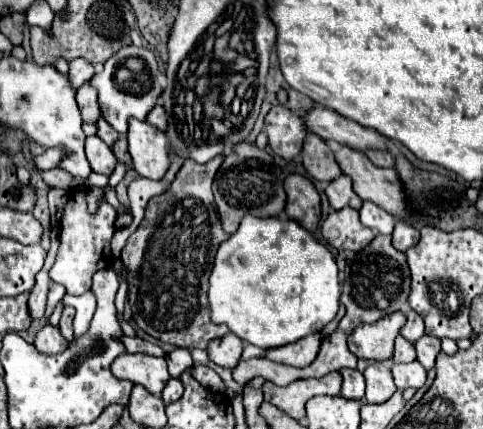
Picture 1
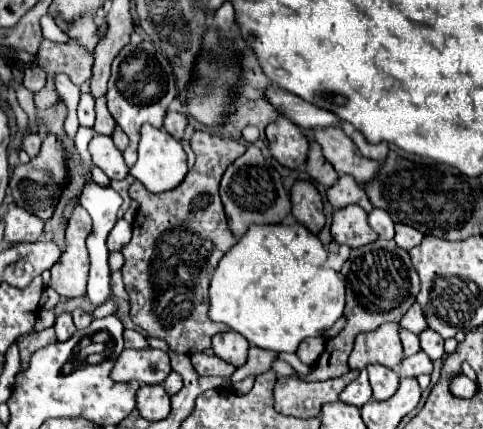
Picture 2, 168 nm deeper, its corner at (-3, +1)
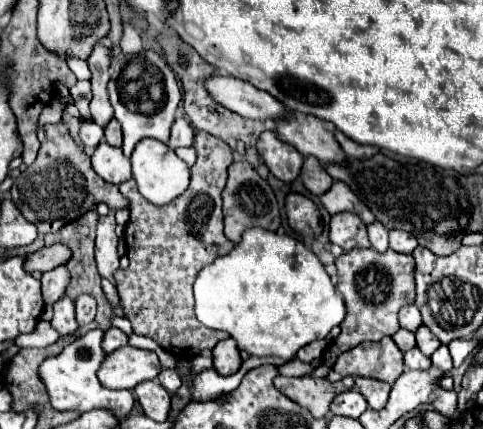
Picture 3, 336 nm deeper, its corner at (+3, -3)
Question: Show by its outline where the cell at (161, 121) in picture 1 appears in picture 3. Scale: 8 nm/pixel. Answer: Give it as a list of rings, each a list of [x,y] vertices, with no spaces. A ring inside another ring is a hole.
[[[178,116],[172,124],[172,130],[170,130],[170,140],[168,140],[168,146],[170,148],[178,148],[178,146],[192,146],[192,136],[194,136],[194,130],[190,128],[188,120]]]

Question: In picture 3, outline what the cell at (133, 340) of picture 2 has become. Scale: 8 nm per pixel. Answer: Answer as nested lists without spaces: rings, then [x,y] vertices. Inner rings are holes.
[[[110,328],[106,334],[104,334],[104,342],[102,342],[102,348],[104,352],[114,352],[122,346],[128,344],[128,336],[120,330],[120,328]]]

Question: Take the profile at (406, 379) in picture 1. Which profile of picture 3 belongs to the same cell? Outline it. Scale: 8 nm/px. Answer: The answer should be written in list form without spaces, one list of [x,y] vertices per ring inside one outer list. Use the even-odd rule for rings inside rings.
[[[414,348],[404,354],[404,366],[414,368],[414,370],[428,370],[432,364],[430,364],[428,356],[424,356],[418,348]]]

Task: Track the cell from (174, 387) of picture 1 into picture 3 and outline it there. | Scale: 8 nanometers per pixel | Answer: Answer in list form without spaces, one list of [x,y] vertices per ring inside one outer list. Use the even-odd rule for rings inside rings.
[[[164,368],[160,374],[158,374],[158,382],[172,394],[172,392],[176,392],[178,388],[180,388],[180,376],[178,376],[178,370],[168,370],[168,368]]]

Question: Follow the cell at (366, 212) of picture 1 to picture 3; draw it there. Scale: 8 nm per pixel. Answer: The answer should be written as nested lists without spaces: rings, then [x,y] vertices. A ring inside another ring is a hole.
[[[372,222],[368,224],[368,236],[372,242],[372,248],[378,252],[386,252],[388,250],[388,230],[386,226],[382,226],[382,222]]]

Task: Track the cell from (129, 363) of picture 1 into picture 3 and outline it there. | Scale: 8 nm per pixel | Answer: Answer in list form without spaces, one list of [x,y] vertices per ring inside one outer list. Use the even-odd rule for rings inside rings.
[[[124,346],[106,356],[98,370],[98,380],[112,390],[132,390],[140,382],[154,380],[160,370],[162,366],[156,352]]]

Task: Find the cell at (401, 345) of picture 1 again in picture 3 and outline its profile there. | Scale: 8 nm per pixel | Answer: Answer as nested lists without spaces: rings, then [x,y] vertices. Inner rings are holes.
[[[398,330],[394,336],[392,336],[392,340],[396,342],[396,346],[402,350],[402,352],[406,352],[406,350],[412,350],[414,346],[416,346],[416,340],[414,340],[414,334],[410,332],[410,330]]]

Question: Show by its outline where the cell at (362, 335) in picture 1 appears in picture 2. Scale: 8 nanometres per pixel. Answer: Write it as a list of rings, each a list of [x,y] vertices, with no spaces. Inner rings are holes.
[[[388,322],[374,332],[358,334],[348,360],[350,370],[364,370],[368,364],[382,364],[390,370],[396,370],[404,358],[398,330],[400,326],[396,322]]]

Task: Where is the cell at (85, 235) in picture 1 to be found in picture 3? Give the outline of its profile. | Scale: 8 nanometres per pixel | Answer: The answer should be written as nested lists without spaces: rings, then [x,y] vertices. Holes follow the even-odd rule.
[[[58,266],[58,268],[50,270],[50,272],[44,272],[40,282],[42,282],[44,302],[46,304],[54,304],[66,292],[66,288],[70,284],[70,272],[66,270],[66,266]]]

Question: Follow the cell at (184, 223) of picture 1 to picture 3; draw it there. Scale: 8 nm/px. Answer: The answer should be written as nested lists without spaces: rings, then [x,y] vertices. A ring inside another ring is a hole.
[[[206,132],[194,134],[192,148],[198,154],[196,164],[190,168],[192,180],[188,190],[174,202],[154,206],[140,196],[134,180],[120,184],[120,194],[130,202],[130,220],[124,228],[130,266],[114,274],[120,304],[136,334],[154,338],[162,348],[176,356],[196,356],[228,338],[226,332],[210,330],[194,318],[192,284],[198,270],[234,248],[222,232],[220,198],[226,184],[226,170],[232,164],[232,148]]]

